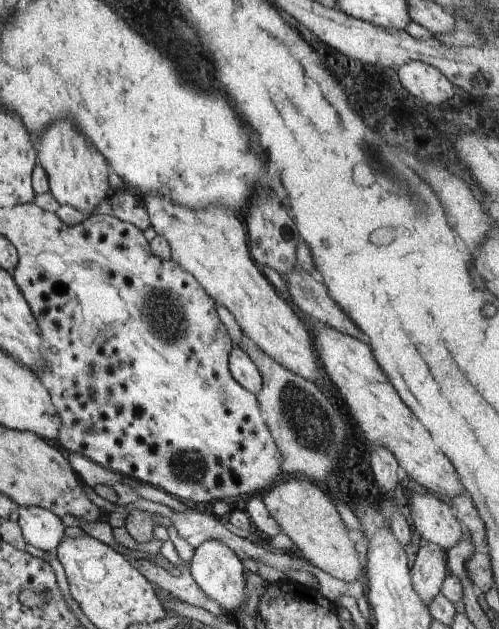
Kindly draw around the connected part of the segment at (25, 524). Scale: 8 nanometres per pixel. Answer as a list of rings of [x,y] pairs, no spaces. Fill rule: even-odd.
[[[18,506],[18,521],[28,544],[43,550],[53,552],[65,536],[62,519],[51,510],[38,506]]]

